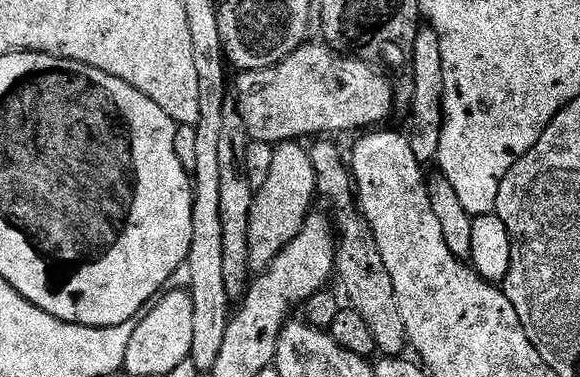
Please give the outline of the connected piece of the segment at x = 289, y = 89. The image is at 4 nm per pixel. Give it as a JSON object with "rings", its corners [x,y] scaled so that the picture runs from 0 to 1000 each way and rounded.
{"rings":[[[528,117],[467,180],[426,186],[407,199],[405,279],[416,308],[416,332],[434,374],[483,382],[524,369],[524,355],[581,361],[574,355],[588,355],[593,345],[629,350],[655,337],[655,324],[676,297],[678,228],[655,196],[659,188],[648,172],[624,164],[621,154],[600,143],[579,141],[566,119],[552,119]]]}

